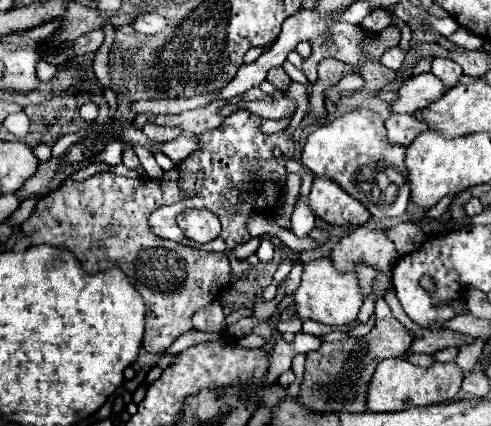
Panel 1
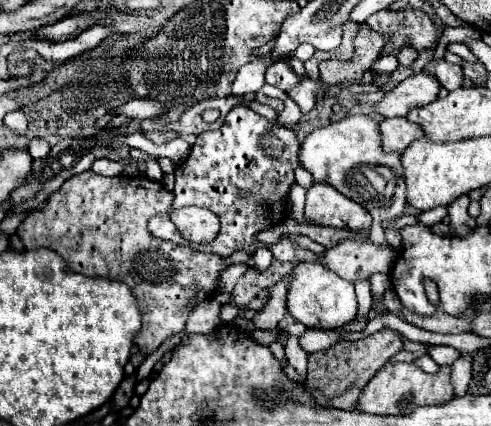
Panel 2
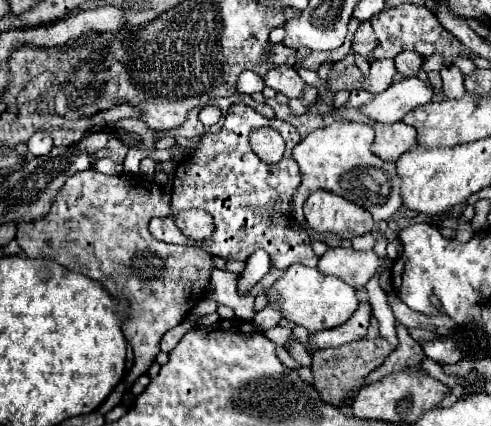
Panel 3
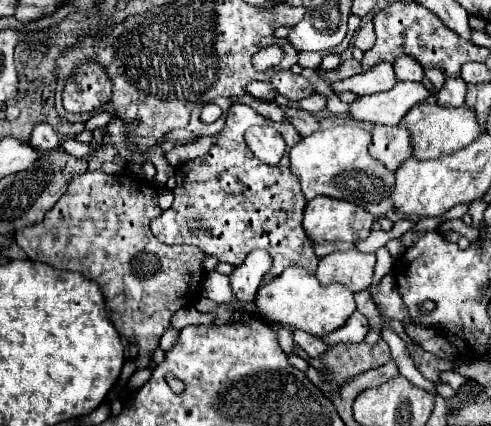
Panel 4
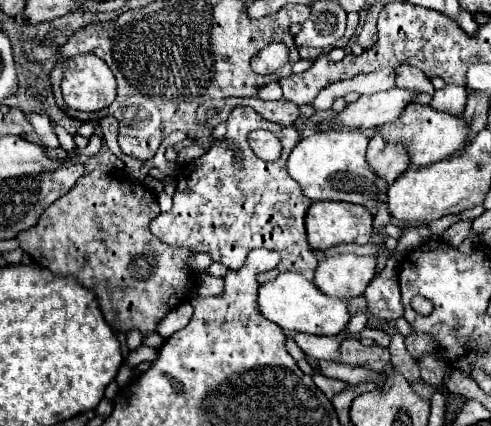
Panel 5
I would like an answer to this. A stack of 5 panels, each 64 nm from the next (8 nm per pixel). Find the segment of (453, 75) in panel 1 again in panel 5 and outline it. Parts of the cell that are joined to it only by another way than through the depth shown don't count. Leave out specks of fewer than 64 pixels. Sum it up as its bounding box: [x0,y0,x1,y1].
[430,84,466,116]

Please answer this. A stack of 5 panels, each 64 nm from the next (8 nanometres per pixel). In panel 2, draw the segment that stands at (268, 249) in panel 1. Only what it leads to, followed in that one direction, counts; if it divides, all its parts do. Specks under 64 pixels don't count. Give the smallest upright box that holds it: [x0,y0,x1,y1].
[252,248,272,272]

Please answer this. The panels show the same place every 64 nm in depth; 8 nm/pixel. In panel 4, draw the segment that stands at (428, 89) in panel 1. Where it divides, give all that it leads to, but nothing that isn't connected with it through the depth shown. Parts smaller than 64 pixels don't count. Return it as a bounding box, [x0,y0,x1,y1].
[348,82,430,126]

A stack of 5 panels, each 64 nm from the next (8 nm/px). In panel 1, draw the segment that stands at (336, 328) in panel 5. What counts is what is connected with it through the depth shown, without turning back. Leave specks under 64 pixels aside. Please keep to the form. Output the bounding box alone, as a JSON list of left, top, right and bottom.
[294,258,362,326]

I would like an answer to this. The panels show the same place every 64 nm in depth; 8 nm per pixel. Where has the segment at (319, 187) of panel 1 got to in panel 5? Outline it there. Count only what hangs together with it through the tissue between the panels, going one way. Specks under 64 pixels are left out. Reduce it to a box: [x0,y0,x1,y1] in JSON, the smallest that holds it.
[306,202,372,250]

